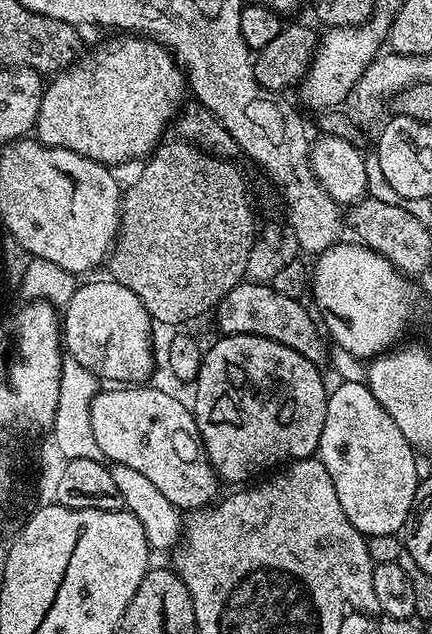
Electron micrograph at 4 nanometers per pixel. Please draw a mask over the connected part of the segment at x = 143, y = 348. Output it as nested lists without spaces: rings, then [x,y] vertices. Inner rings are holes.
[[[90,282],[79,285],[72,296],[72,300],[64,307],[62,319],[62,340],[64,350],[69,357],[76,360],[76,364],[84,364],[88,372],[92,372],[99,380],[110,384],[142,384],[154,370],[154,342],[150,339],[152,319],[149,312],[140,304],[140,296],[119,282]]]

